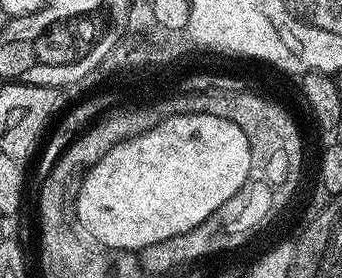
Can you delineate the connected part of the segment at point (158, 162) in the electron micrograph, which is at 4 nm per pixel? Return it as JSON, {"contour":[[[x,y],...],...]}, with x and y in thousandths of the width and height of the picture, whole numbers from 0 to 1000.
{"contour":[[[497,410],[474,421],[471,439],[453,446],[430,475],[330,525],[295,576],[249,622],[249,644],[237,655],[237,687],[225,694],[222,795],[237,802],[237,820],[251,845],[295,842],[292,881],[298,888],[368,906],[409,906],[442,878],[465,878],[465,863],[488,863],[500,849],[541,842],[558,820],[602,795],[605,777],[617,777],[617,763],[629,763],[652,734],[664,734],[664,719],[675,719],[675,705],[687,705],[687,691],[699,691],[699,676],[716,658],[728,604],[728,522],[719,511],[719,493],[711,489],[711,468],[687,446],[675,446],[675,432],[652,432],[640,417],[617,417],[614,410]]]}

